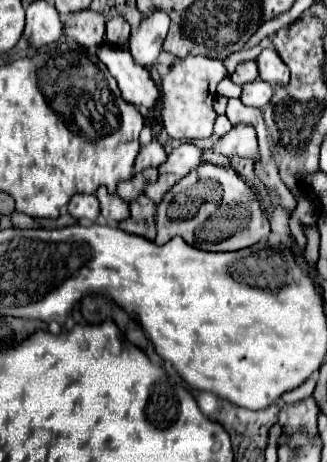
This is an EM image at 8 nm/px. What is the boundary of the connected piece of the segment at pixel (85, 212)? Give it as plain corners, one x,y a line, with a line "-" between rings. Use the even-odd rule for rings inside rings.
74,195
68,203
68,213
74,219
88,219
88,221
96,221
100,215
100,205
96,195

